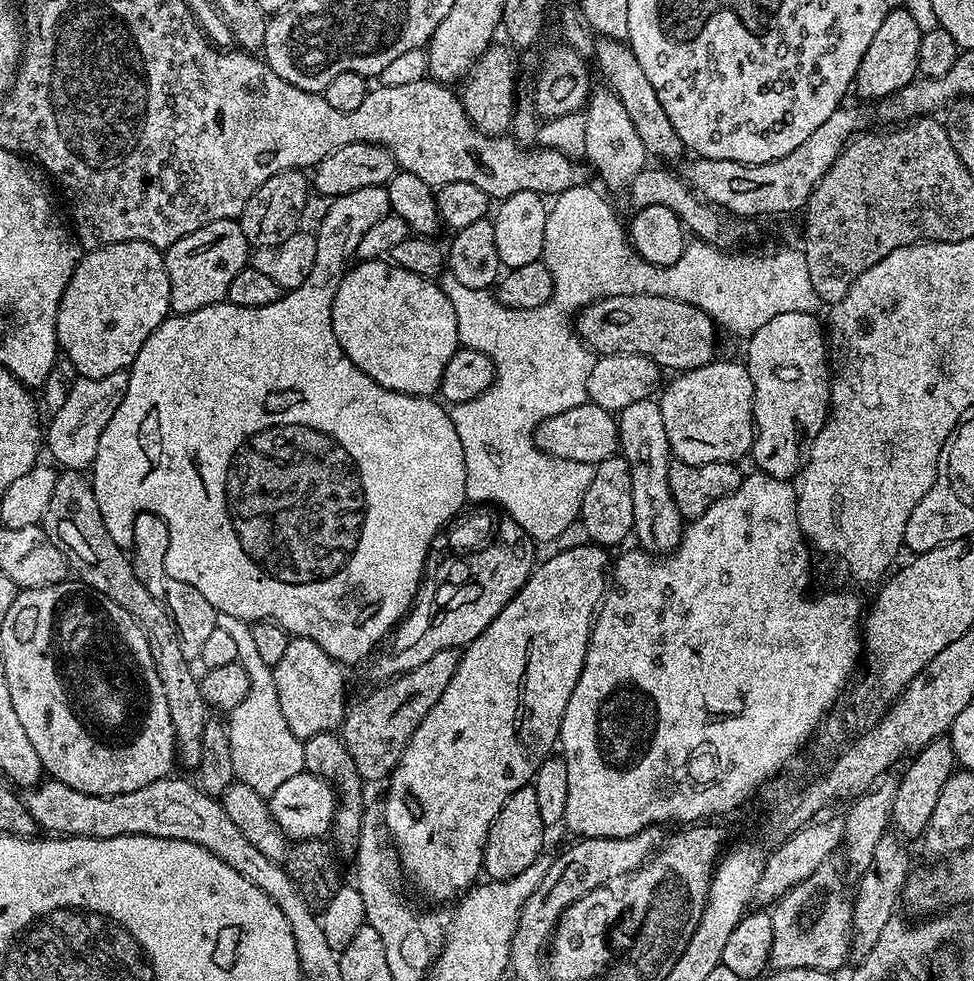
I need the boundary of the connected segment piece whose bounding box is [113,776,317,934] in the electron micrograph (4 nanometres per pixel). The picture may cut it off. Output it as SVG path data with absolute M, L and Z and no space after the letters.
M167 776L158 782L144 786L129 794L114 795L114 799L124 804L124 812L132 812L132 836L170 837L172 840L192 841L210 849L232 868L250 878L282 910L286 920L294 920L298 934L308 932L308 920L317 919L311 904L301 895L299 889L283 865L259 853L255 846L243 837L226 810L213 796L202 791L195 783Z

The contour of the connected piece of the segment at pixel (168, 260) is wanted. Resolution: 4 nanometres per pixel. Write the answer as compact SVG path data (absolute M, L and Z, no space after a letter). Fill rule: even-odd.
M239 219L215 220L194 234L178 238L164 252L166 274L170 278L170 309L173 313L193 312L219 305L228 295L228 283L250 264L250 245L242 234Z

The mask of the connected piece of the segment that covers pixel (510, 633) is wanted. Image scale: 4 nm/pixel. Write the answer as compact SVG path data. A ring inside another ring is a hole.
M589 542L582 546L578 546L576 549L566 549L564 551L553 551L553 556L549 558L545 564L537 563L533 567L532 575L529 576L527 582L522 586L520 593L516 595L512 601L503 608L502 611L498 614L498 618L494 618L494 622L490 622L490 626L486 626L486 630L477 638L473 640L467 648L463 649L460 665L458 670L454 674L454 678L450 678L450 686L446 686L446 690L442 690L442 698L438 698L438 702L434 706L434 710L430 710L430 714L420 723L420 726L416 733L413 734L410 742L406 746L406 750L402 754L402 758L396 763L395 768L392 769L392 773L396 775L396 792L392 792L392 800L388 804L388 820L390 821L390 830L396 831L396 837L400 839L400 844L404 844L404 857L406 858L407 864L412 864L412 869L414 869L414 874L418 878L422 878L422 882L430 890L430 894L450 894L451 888L460 888L460 884L463 884L466 889L471 889L473 887L476 875L481 875L482 865L484 862L484 844L488 840L488 831L490 826L494 822L494 818L498 814L498 810L502 810L502 806L506 802L506 798L514 790L523 788L525 786L531 785L533 783L535 774L537 770L543 766L545 760L549 759L553 755L552 747L555 749L557 747L559 738L560 738L560 723L562 718L566 714L566 702L570 702L570 694L574 694L574 686L578 682L578 678L582 674L582 666L586 662L586 654L588 653L588 643L592 637L592 626L598 615L598 609L606 595L606 587L604 588L604 576L606 580L606 573L610 568L610 556L608 556L603 547L595 542Z

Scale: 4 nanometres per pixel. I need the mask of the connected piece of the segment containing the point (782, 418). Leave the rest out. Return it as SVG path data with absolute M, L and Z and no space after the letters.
M810 312L778 314L766 322L757 332L751 333L748 344L746 367L754 382L754 439L751 459L756 459L755 467L767 476L791 481L799 477L804 463L812 449L814 438L828 420L832 403L832 381L830 379L830 344L826 339L826 328L816 321Z

